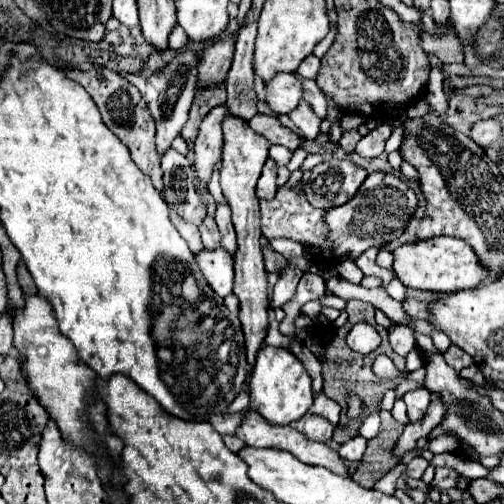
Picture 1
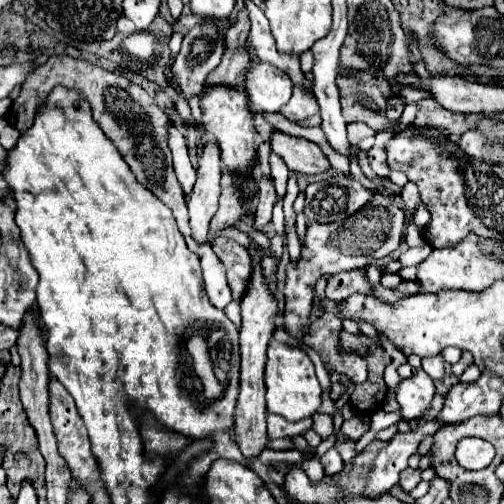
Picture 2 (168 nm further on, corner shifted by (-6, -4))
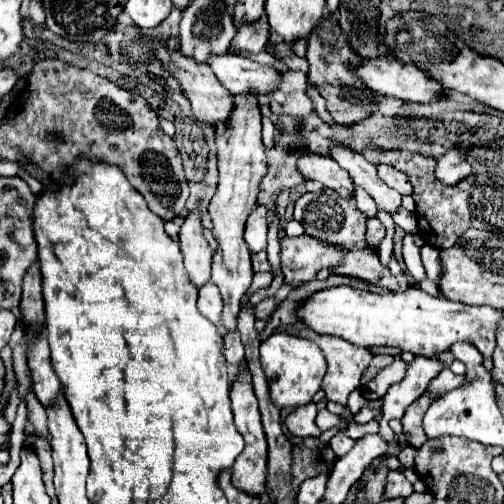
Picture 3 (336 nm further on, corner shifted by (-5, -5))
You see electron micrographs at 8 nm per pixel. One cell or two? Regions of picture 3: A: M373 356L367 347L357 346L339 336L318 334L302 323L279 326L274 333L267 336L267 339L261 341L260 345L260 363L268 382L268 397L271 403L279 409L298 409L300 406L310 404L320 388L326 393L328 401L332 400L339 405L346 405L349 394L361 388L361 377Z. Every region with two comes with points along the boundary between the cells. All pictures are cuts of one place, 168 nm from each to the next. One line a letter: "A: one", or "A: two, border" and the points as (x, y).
A: two, border (276, 331), (287, 331), (308, 338), (319, 348), (326, 361), (321, 387)

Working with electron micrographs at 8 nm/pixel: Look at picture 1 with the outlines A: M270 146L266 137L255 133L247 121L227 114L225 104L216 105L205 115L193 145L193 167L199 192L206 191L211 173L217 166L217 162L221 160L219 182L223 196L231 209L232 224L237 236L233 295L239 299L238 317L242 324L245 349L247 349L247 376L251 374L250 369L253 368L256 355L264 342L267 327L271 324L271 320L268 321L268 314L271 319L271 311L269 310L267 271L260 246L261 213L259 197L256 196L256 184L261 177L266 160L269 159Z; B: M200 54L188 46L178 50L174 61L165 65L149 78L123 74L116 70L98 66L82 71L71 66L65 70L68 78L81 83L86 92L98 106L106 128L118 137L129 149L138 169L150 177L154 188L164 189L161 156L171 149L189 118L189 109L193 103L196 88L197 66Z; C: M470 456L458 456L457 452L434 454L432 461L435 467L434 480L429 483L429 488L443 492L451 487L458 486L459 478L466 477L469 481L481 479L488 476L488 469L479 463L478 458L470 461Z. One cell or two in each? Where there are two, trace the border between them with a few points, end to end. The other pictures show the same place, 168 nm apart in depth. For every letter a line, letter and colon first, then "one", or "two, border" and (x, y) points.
A: two, border (227, 114), (221, 123), (221, 159)
B: two, border (127, 75), (126, 77), (141, 95), (153, 119), (154, 143), (156, 152), (160, 156)
C: two, border (435, 467), (440, 465), (448, 466), (457, 470), (461, 475)

